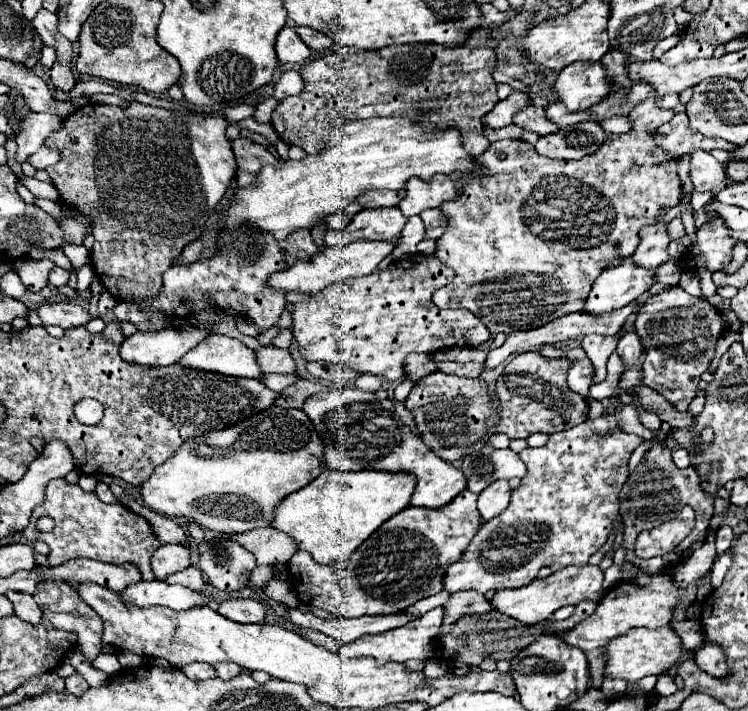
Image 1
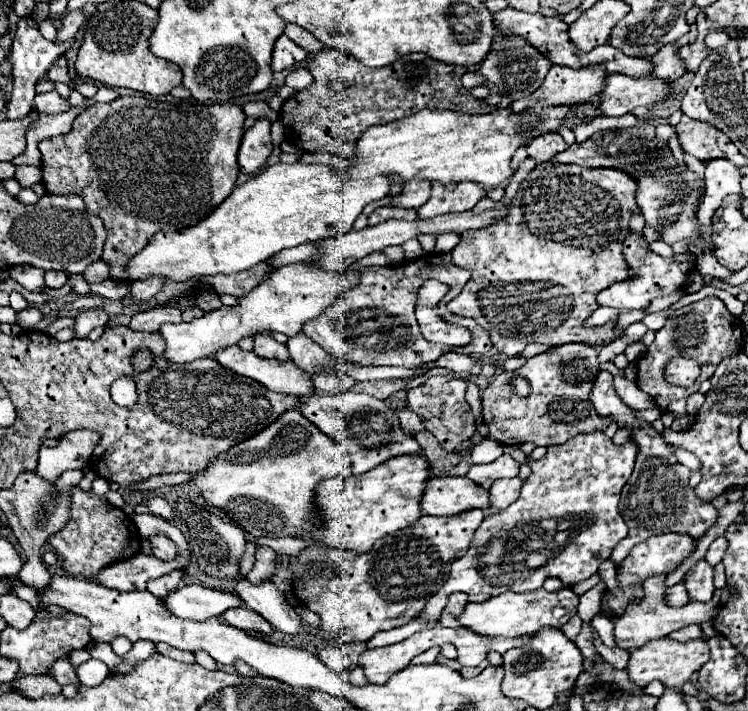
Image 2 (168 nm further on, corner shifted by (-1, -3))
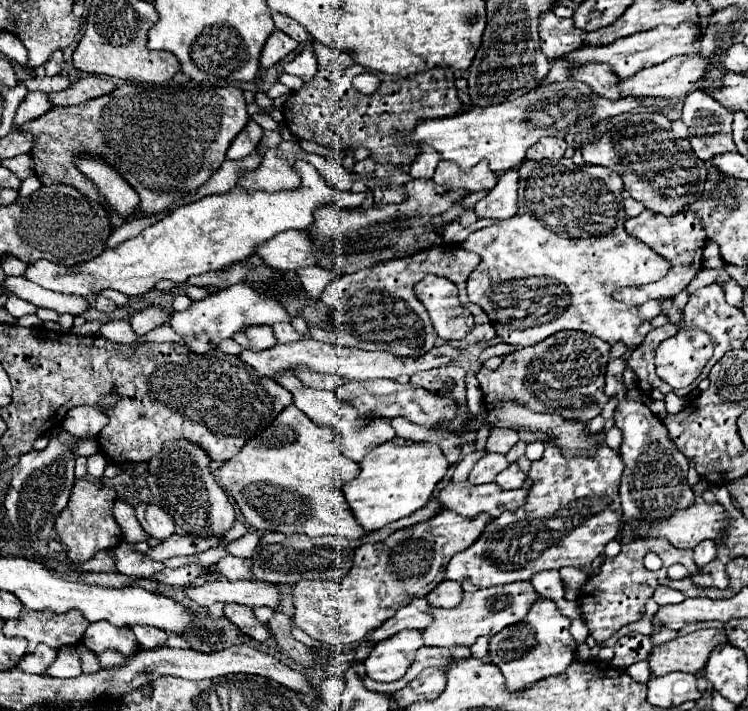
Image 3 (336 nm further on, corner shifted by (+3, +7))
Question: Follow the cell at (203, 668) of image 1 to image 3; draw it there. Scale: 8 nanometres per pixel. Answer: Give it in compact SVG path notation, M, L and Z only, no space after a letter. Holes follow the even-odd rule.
M133 626L133 634L145 650L161 648L167 642L167 634L163 630L153 630L153 626Z

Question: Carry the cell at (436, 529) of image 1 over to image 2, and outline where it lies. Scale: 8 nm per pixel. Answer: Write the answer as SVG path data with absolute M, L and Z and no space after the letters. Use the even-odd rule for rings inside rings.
M469 510L453 518L421 516L413 526L397 530L375 542L375 546L353 560L353 552L339 548L309 546L299 554L301 562L329 560L341 574L333 580L309 578L295 586L295 594L311 612L321 618L319 628L335 634L335 644L367 642L381 630L397 628L413 620L427 604L429 596L441 588L449 576L451 562L461 558L483 522L483 510Z

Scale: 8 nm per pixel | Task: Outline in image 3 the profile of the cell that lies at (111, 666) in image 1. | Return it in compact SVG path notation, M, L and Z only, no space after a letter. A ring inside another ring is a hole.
M61 648L57 654L57 660L53 662L53 666L49 666L47 670L49 676L55 678L75 678L81 676L81 660L75 648Z

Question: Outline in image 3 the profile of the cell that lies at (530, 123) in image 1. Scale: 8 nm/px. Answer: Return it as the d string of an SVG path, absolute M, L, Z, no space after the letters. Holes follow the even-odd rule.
M541 138L537 144L533 144L527 150L529 160L543 160L543 158L561 158L567 148L567 142L563 138Z

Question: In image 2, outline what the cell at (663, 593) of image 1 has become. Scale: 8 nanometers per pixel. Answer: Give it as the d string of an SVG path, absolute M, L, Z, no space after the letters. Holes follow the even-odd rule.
M653 576L653 578L649 578L643 584L643 590L645 590L645 598L641 600L641 604L629 604L629 608L625 610L625 614L619 616L619 618L615 618L615 640L617 640L617 646L625 648L629 652L645 646L649 640L665 638L673 630L685 628L689 624L701 626L703 622L711 622L719 614L719 606L715 602L707 602L707 604L689 602L683 608L671 608L671 606L667 606L665 604L665 590L667 590L665 576Z

